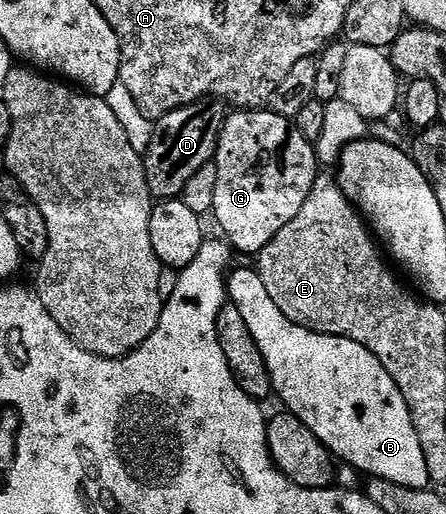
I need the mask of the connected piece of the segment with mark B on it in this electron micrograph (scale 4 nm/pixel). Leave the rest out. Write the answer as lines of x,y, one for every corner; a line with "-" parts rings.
240,268
235,272
236,269
226,280
228,300
238,306
246,326
250,326
254,342
258,342
258,350
262,350
262,358
266,358
273,393
277,397
280,395
283,407
297,416
328,447
337,461
357,468
365,477
394,482
398,486
429,487
426,457
418,443
408,403
406,398
402,398
402,390
398,390
394,378
386,374
386,366
382,366
382,362
378,362
378,358
374,358
366,346
358,346
358,342
350,338
311,332
309,328
290,322
290,318
286,318
286,314
274,306
274,298
266,294
259,271

